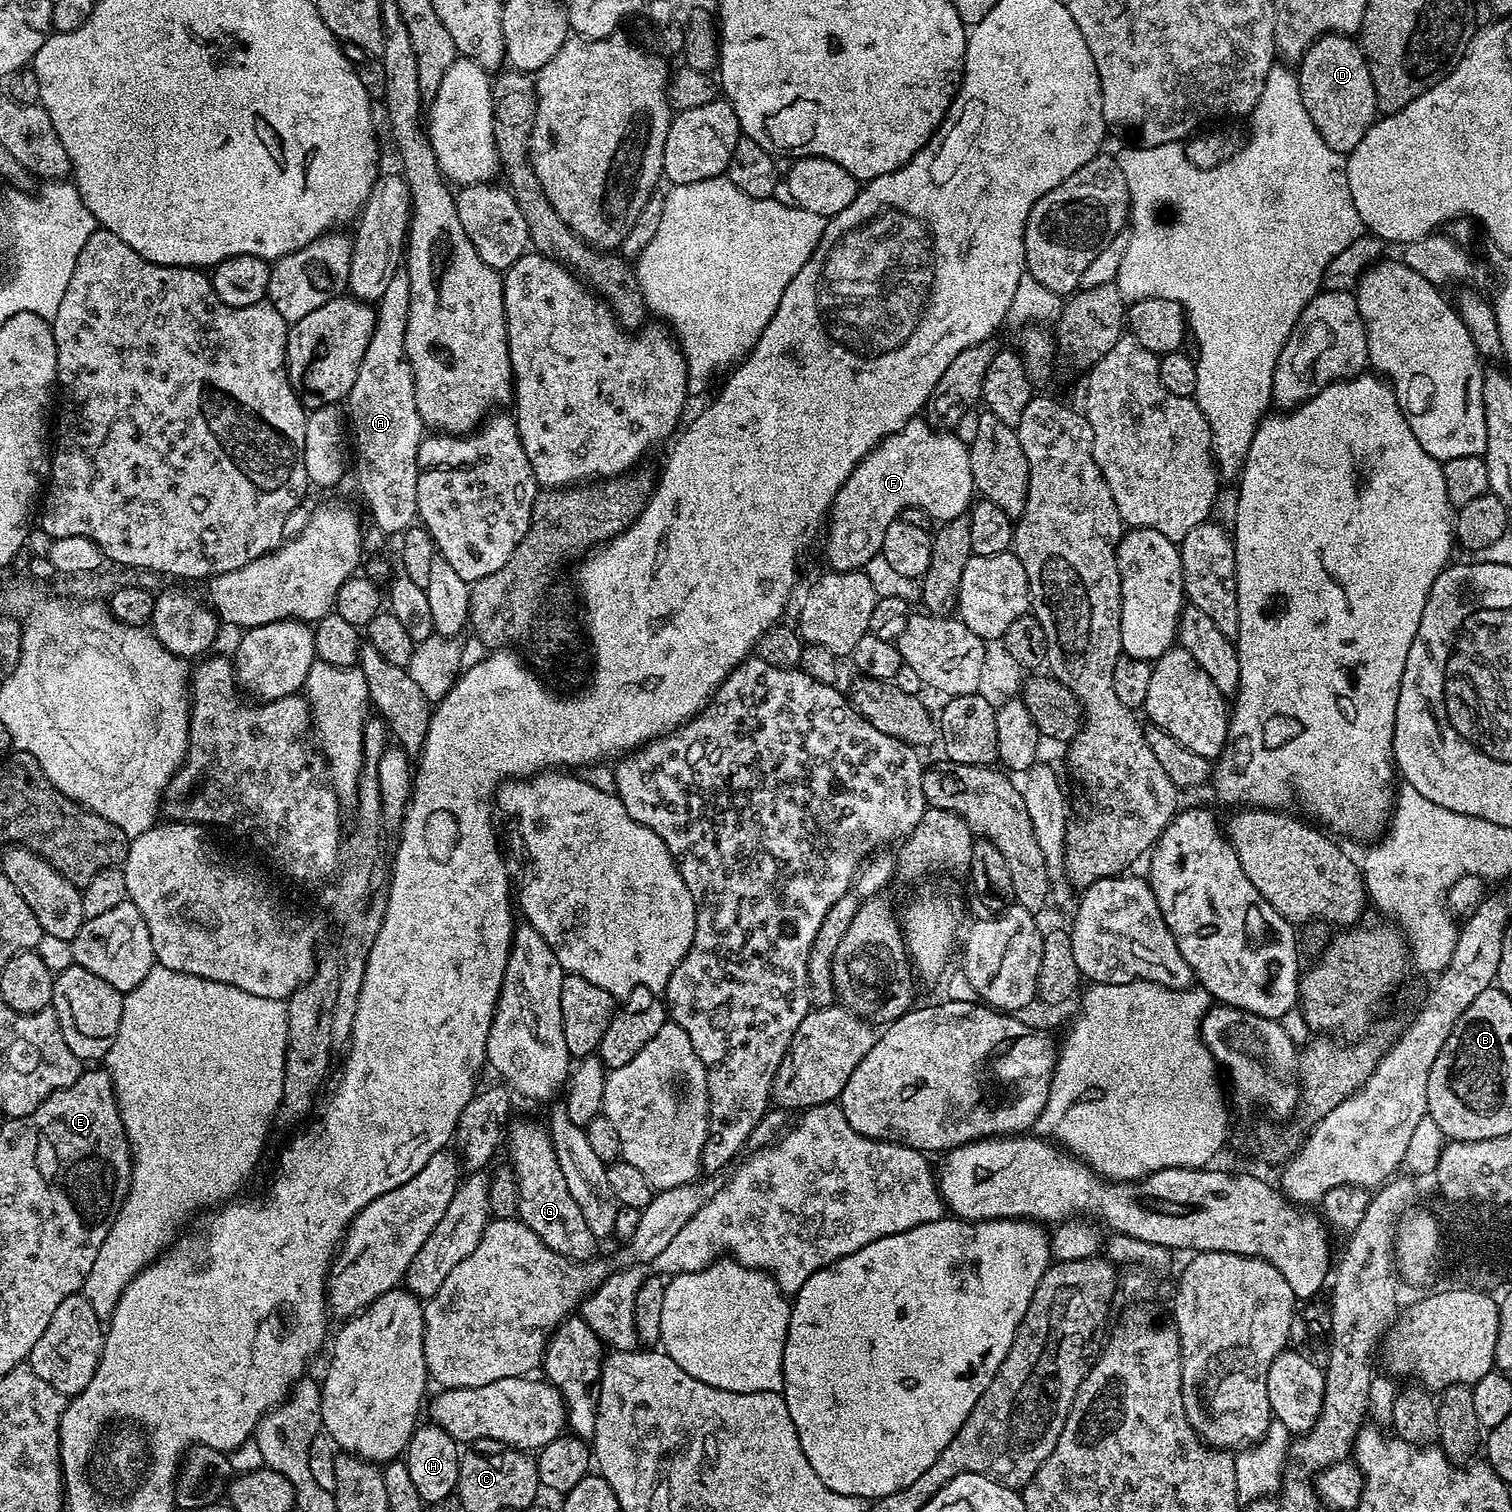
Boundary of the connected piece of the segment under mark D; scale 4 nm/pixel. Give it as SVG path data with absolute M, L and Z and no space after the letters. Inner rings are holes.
M1338 32L1320 36L1298 62L1298 75L1302 106L1306 106L1310 122L1322 134L1322 142L1335 152L1355 153L1358 142L1362 142L1378 116L1370 66L1359 43L1351 35Z

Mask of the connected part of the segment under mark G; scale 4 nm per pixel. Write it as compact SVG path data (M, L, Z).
M520 1120L516 1125L509 1127L506 1132L506 1152L508 1148L508 1160L512 1172L516 1175L518 1182L518 1216L524 1221L550 1250L562 1254L568 1260L578 1260L587 1262L597 1255L596 1247L598 1241L594 1234L590 1234L590 1226L586 1226L586 1221L582 1219L582 1210L578 1210L578 1202L570 1195L570 1190L566 1187L566 1177L558 1166L558 1154L554 1154L552 1139L548 1136L547 1127L543 1123L535 1124L532 1120Z

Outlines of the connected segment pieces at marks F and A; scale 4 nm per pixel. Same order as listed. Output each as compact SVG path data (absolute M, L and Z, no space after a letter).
M917 418L906 422L906 426L902 426L902 430L898 430L894 434L890 434L883 440L874 450L870 450L870 454L866 454L866 458L862 458L855 466L850 474L850 478L846 478L846 482L842 486L842 490L838 490L838 494L832 503L832 510L826 517L826 531L824 536L824 556L828 559L827 567L833 572L850 572L853 570L863 569L866 562L870 562L870 558L880 555L880 547L882 546L882 538L886 534L886 526L890 526L890 522L894 522L905 512L907 508L920 508L929 518L936 522L953 520L958 516L965 515L969 511L970 505L974 500L974 485L972 483L972 475L970 474L970 454L968 453L968 445L956 437L955 431L941 430L932 427L927 419Z
M401 270L394 274L394 278L390 278L390 286L379 298L374 334L370 334L370 346L366 346L366 354L362 354L358 378L354 378L354 386L350 386L346 401L346 420L354 441L356 484L368 503L371 523L380 527L385 534L402 534L418 520L418 446L426 435L426 429L414 402L414 374L406 354L406 318L410 318L410 286L407 271Z

